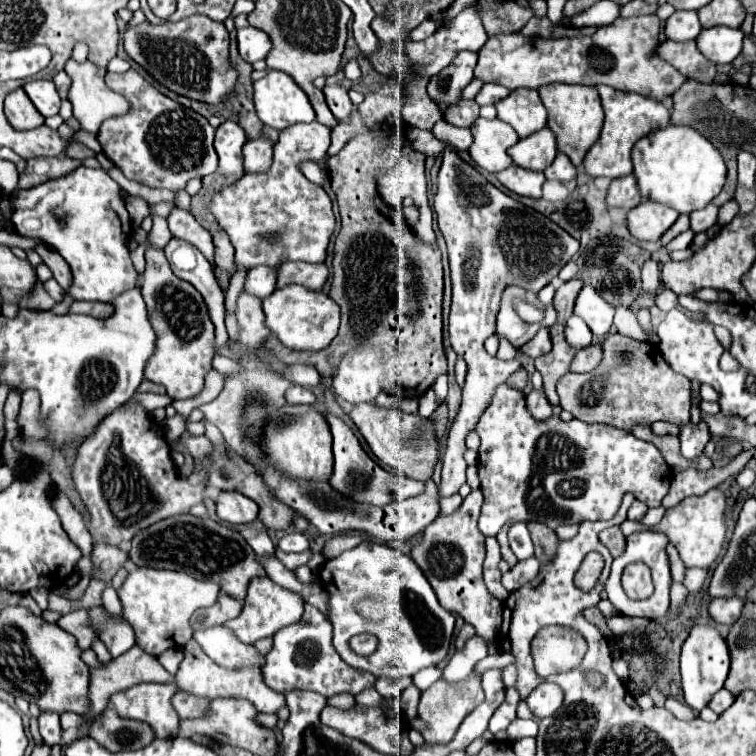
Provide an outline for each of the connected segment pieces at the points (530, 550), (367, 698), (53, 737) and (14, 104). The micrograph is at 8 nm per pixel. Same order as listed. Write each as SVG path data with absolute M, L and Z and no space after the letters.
M518 522L508 530L508 540L510 540L510 548L518 560L526 560L534 554L534 544L530 540L530 532L524 522Z
M370 688L370 690L364 690L362 694L358 694L356 702L362 704L362 706L382 706L384 698L374 688Z
M42 712L40 718L38 718L38 726L40 726L40 736L44 740L46 746L54 746L54 744L60 744L60 720L58 720L58 714L48 714L48 712Z
M16 88L6 96L4 114L16 130L32 130L44 124L44 118L38 114L38 110L34 110L34 104L26 98L22 88Z

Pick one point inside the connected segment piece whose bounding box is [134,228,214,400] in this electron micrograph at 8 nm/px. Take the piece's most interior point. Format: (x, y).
(185, 345)

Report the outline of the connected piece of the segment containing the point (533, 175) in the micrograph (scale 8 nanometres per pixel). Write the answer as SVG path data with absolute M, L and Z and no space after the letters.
M510 166L496 174L500 184L508 188L514 194L530 196L530 198L542 198L542 184L546 176L542 172L530 172L520 166Z

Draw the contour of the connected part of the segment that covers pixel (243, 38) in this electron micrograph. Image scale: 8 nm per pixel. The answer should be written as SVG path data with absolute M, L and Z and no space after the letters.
M246 26L238 30L238 50L246 62L252 64L256 60L264 60L270 48L272 48L272 42L262 30L254 26Z

